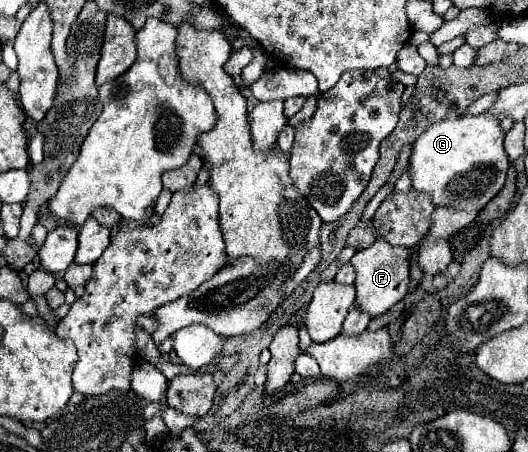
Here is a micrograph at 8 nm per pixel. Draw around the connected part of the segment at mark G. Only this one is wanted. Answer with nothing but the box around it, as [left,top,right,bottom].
[409,114,509,212]

